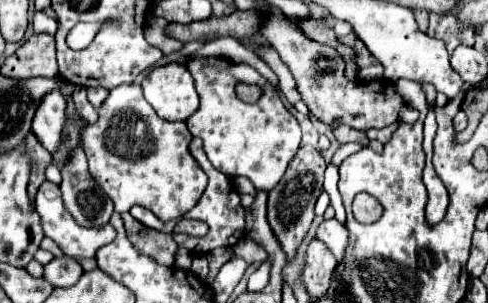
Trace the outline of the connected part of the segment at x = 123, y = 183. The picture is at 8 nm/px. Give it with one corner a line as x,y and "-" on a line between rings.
136,83
112,89
100,107
98,121
88,125
82,137
90,175
112,199
118,213
130,211
132,205
142,205
160,221
172,221
190,211
206,187
206,173
188,153
192,135
186,123
158,117

